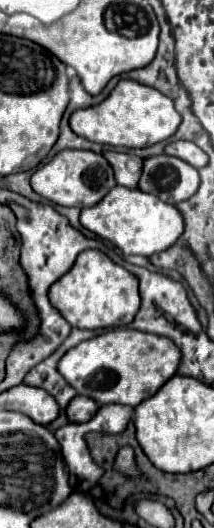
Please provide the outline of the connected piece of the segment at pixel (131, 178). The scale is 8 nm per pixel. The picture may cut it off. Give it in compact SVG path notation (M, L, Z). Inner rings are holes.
M113 150L105 152L105 158L113 166L119 186L137 188L137 182L141 178L141 170L143 170L143 158L139 158L135 154L127 154L127 152L113 152Z

